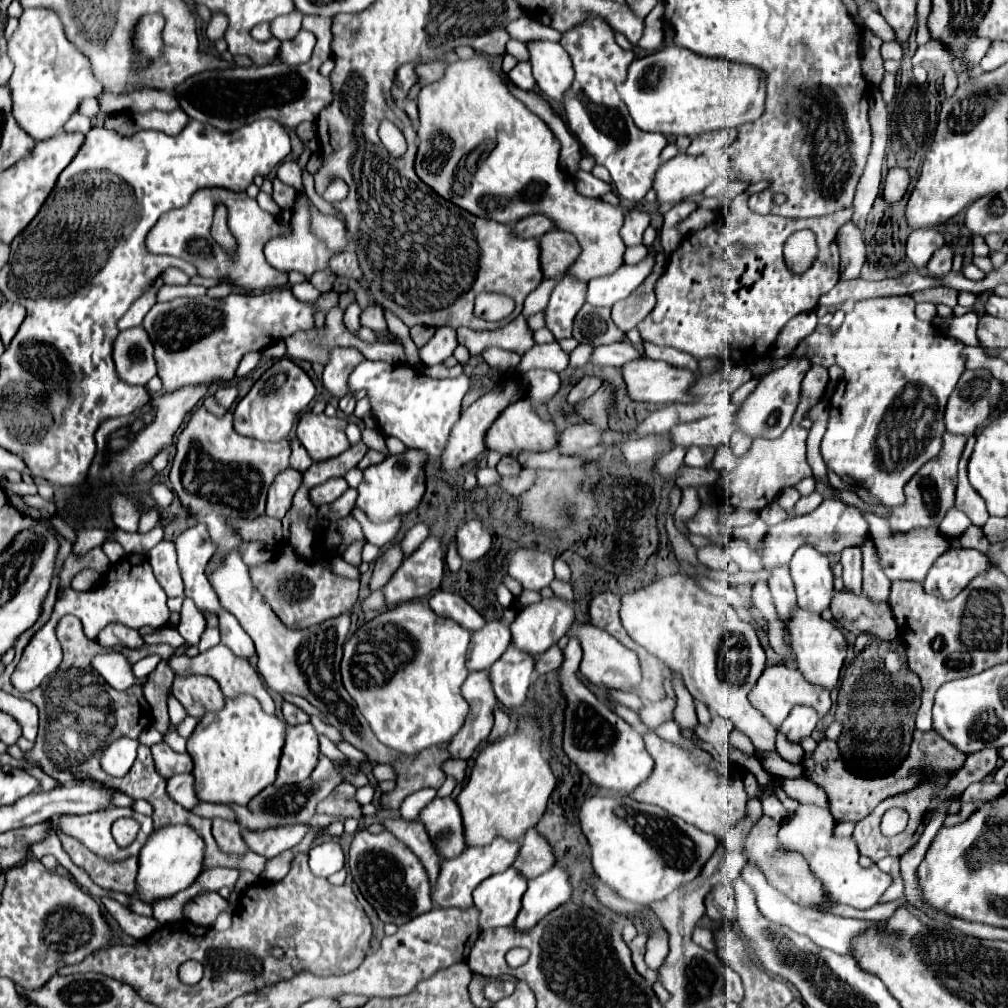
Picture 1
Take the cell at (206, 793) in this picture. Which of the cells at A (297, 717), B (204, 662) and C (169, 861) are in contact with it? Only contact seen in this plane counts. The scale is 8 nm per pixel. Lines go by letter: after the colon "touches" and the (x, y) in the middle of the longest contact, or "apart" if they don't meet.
A: touches (283, 718)
B: touches (256, 699)
C: apart

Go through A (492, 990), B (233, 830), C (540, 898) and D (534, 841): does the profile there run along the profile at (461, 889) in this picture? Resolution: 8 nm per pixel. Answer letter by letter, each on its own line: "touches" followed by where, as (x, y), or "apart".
A: apart
B: apart
C: apart
D: touches (516, 853)

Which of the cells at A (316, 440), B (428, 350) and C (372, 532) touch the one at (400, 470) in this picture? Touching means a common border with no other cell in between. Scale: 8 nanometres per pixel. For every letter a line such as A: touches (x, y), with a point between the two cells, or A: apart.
A: apart
B: apart
C: touches (372, 519)

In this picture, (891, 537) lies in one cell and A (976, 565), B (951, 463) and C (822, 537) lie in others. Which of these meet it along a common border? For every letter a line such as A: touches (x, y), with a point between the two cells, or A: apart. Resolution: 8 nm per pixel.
A: touches (935, 561)
B: touches (909, 529)
C: touches (867, 523)

